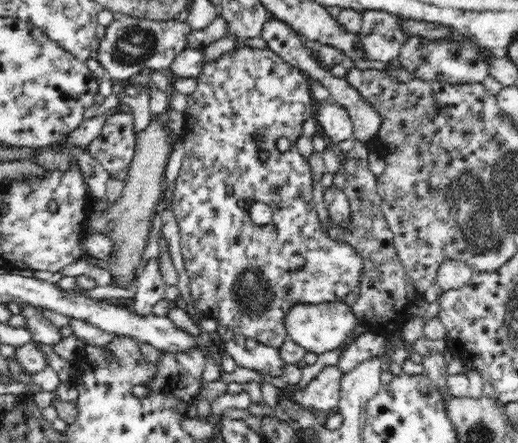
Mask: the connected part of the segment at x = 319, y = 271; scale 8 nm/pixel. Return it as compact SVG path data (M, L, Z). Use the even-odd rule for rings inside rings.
M239 46L226 52L215 62L204 64L201 74L198 76L196 89L188 97L188 108L184 112L185 127L183 131L185 156L182 159L181 168L176 179L170 184L171 210L175 216L180 233L181 255L189 278L189 293L191 294L191 307L199 314L214 318L217 322L218 335L223 343L229 343L231 338L241 335L264 346L275 348L280 351L281 346L289 341L288 332L285 326L285 315L295 305L316 305L319 303L343 302L344 298L351 294L363 280L365 272L364 259L355 251L353 246L343 242L335 241L329 237L326 229L322 227L315 204L313 204L313 176L307 159L303 158L295 147L297 137L302 133L301 122L314 119L316 114L316 100L311 96L309 88L310 79L300 69L285 62L277 53L266 49L253 49L248 46ZM277 138L287 138L292 145L289 150L280 152L275 147ZM261 150L269 152L269 160L261 164L257 154ZM256 202L267 204L273 211L273 217L269 224L257 226L251 221L250 208Z

